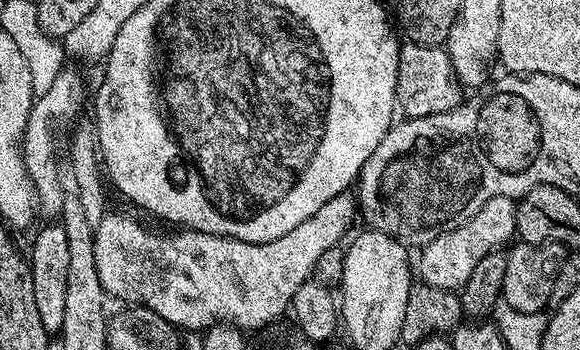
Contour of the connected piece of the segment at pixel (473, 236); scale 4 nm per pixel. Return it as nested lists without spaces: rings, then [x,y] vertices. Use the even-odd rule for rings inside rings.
[[[495,196],[488,200],[472,220],[460,224],[460,228],[452,228],[452,232],[444,232],[444,236],[436,236],[436,240],[421,247],[419,258],[416,258],[416,274],[425,285],[432,288],[444,288],[455,292],[461,291],[462,286],[472,276],[476,264],[484,260],[493,250],[502,250],[516,234],[515,199],[508,196]]]

